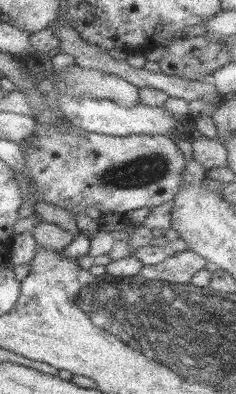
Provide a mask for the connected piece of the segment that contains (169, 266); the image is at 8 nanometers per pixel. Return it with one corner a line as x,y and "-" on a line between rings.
187,248
167,257
156,265
143,265
139,274
149,280
157,278
173,284
189,283
195,272
205,269
207,261
193,250

